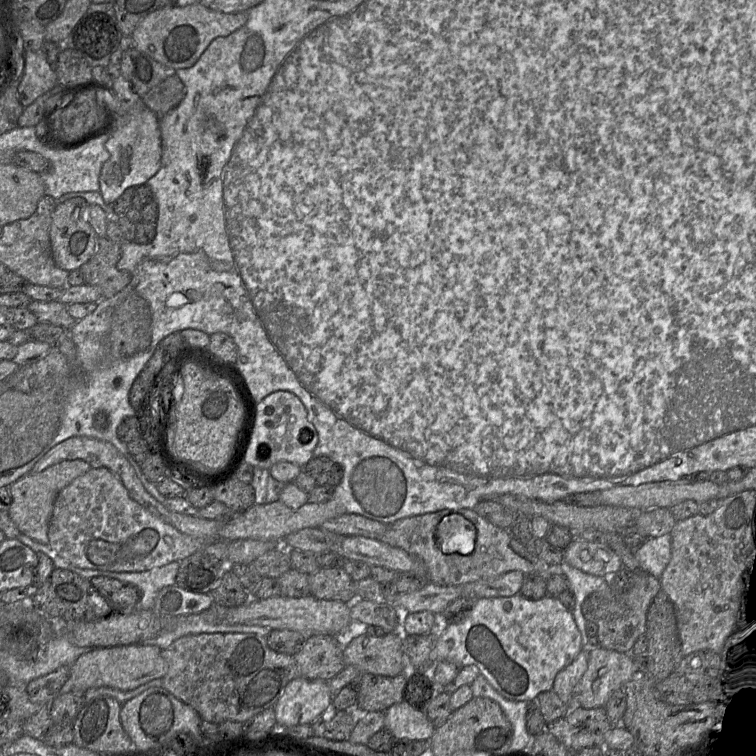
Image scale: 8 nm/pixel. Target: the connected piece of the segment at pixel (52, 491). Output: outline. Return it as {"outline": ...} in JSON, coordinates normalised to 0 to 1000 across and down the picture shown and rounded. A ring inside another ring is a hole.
{"outline":[[[107,607],[85,608],[61,619],[56,624],[37,626],[16,639],[12,643],[16,664],[11,681],[25,702],[44,714],[62,721],[65,718],[65,692],[77,652],[120,619],[118,612]]]}

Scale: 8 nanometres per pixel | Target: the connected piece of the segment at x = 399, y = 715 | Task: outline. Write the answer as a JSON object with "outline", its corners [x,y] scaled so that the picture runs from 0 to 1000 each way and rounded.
{"outline":[[[536,926],[508,940],[508,963],[524,979],[541,980],[567,980],[575,967],[561,938],[549,937]]]}

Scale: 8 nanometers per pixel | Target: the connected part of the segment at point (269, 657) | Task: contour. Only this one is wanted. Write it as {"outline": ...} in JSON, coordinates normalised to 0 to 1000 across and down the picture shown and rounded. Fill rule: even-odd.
{"outline":[[[265,837],[250,839],[213,858],[221,890],[206,909],[214,909],[237,926],[255,935],[270,954],[291,958],[296,954],[323,956],[353,937],[361,937],[378,906],[396,894],[388,866],[360,860],[352,841],[339,837]]]}

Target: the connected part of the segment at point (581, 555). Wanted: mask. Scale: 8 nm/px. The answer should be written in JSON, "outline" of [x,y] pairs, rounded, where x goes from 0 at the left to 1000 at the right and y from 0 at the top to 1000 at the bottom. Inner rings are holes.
{"outline":[[[759,712],[745,728],[745,742],[787,762],[807,762],[823,750],[820,735],[798,717]]]}

